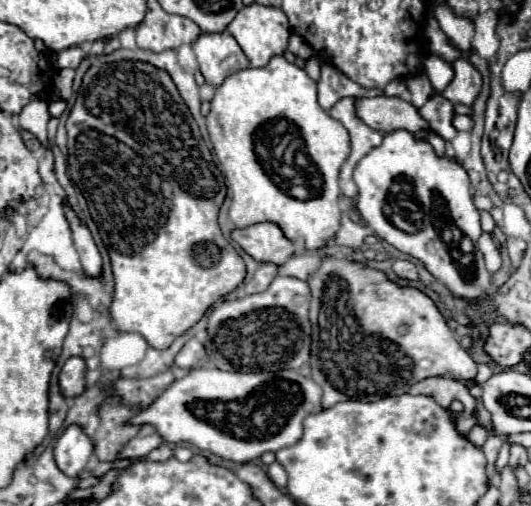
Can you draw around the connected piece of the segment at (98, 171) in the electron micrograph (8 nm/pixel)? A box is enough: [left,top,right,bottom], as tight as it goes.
[67,62,245,350]

